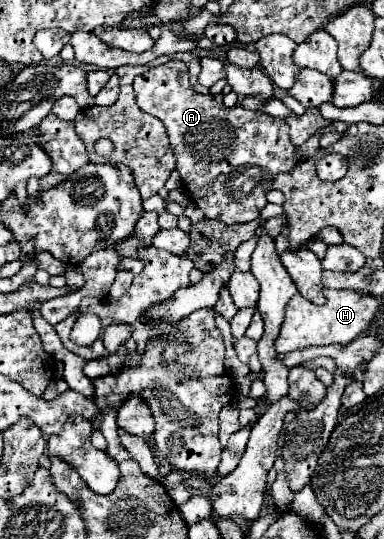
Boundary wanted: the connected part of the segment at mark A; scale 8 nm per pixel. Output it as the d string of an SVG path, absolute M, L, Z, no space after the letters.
M169 61L165 65L147 69L143 75L135 77L133 89L137 105L163 121L177 157L175 169L179 171L189 193L195 197L193 203L205 213L205 217L223 221L225 225L259 219L261 209L267 205L267 193L271 191L273 179L297 165L297 153L289 141L289 125L279 117L271 117L261 111L247 111L239 105L225 107L213 95L195 93L189 85L189 71L183 61Z

